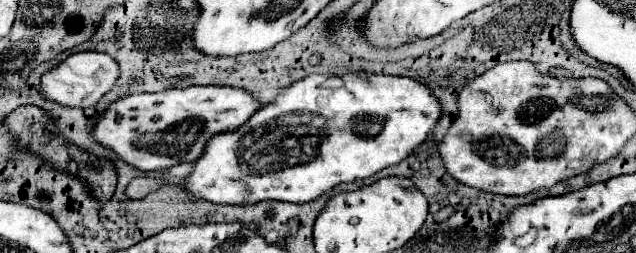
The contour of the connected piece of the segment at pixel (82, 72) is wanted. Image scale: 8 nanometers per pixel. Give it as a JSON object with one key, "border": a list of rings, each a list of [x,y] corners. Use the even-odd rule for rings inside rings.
{"border":[[[74,53],[42,75],[42,93],[70,107],[94,107],[118,81],[120,65],[106,53]]]}

